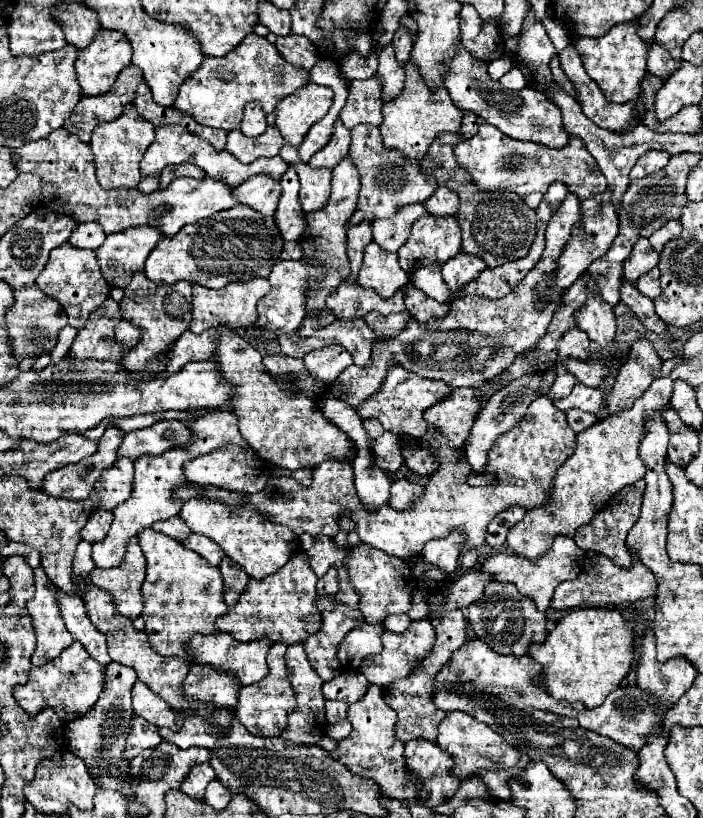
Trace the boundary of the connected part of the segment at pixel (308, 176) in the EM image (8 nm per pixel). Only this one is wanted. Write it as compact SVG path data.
M286 144L280 150L280 156L296 168L296 174L300 178L300 204L304 212L312 212L316 208L322 208L328 202L330 196L330 180L332 170L314 170L308 164L304 164L294 148L288 148Z

